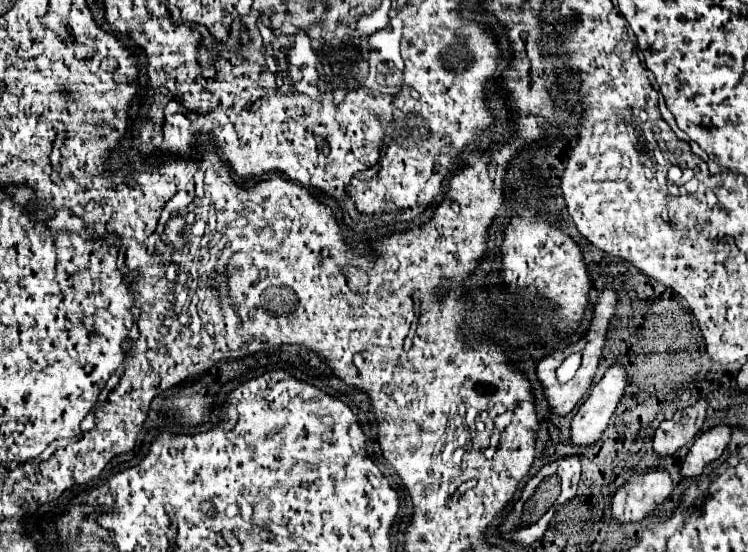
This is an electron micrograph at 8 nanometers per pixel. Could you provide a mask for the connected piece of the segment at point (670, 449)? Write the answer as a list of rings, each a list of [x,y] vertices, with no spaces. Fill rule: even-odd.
[[[698,400],[698,404],[682,410],[680,414],[682,416],[674,416],[660,424],[652,440],[656,456],[676,456],[676,452],[700,432],[706,416],[706,400]]]

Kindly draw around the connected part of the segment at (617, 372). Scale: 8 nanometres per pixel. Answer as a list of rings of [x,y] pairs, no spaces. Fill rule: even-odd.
[[[620,364],[610,366],[604,378],[592,388],[590,396],[584,400],[584,404],[578,408],[576,416],[572,418],[570,444],[592,446],[602,438],[616,410],[616,404],[624,394],[624,386],[626,386],[624,368]]]

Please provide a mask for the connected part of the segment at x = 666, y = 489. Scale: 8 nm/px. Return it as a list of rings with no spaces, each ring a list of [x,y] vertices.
[[[668,472],[632,474],[612,500],[612,518],[618,524],[640,522],[654,514],[658,506],[672,494]]]

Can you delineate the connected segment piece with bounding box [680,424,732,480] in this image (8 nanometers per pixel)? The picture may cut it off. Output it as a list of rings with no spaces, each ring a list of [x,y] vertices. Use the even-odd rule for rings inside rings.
[[[718,424],[718,426],[710,428],[708,432],[702,432],[694,440],[690,452],[686,454],[684,464],[680,464],[680,476],[682,476],[682,480],[690,480],[690,478],[700,476],[702,470],[710,462],[714,462],[716,458],[720,458],[722,452],[724,452],[724,448],[730,442],[730,434],[732,434],[732,430],[730,430],[728,424]]]

